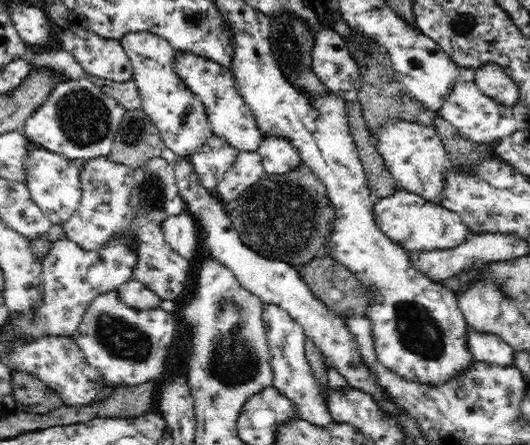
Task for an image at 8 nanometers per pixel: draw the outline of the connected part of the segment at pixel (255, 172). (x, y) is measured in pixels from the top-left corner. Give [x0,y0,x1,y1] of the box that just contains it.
[214,151,264,214]

